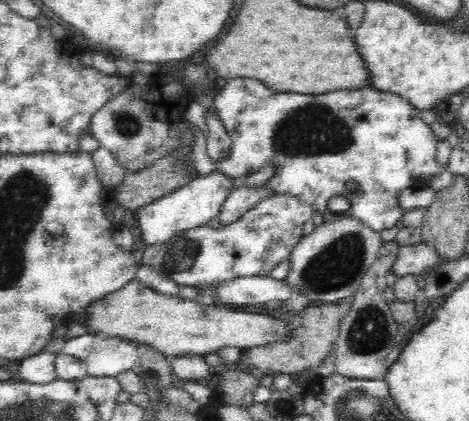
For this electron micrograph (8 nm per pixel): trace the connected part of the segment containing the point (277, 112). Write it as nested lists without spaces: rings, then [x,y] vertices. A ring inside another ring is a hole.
[[[231,78],[226,80],[226,84],[214,92],[214,106],[218,113],[217,120],[224,123],[224,127],[230,134],[231,147],[227,157],[217,160],[214,164],[212,173],[222,174],[227,178],[234,179],[244,176],[246,172],[258,172],[265,166],[274,166],[274,176],[266,182],[272,189],[272,194],[282,193],[295,196],[301,201],[311,204],[314,211],[323,214],[326,221],[333,221],[340,217],[356,217],[364,221],[368,227],[376,230],[388,230],[396,225],[401,225],[400,220],[403,215],[403,209],[398,203],[398,194],[406,188],[418,188],[418,180],[427,180],[427,177],[439,176],[439,173],[447,173],[446,168],[438,162],[438,150],[436,143],[439,142],[430,129],[430,125],[420,118],[420,111],[412,106],[407,100],[394,94],[393,92],[384,92],[372,86],[362,88],[362,90],[350,90],[350,92],[334,92],[334,94],[322,94],[322,96],[304,96],[304,94],[294,94],[294,92],[274,92],[273,89],[264,86],[260,80],[250,80],[250,78]]]

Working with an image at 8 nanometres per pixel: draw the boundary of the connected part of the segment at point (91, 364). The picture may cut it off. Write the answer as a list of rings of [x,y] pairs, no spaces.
[[[96,337],[84,361],[90,377],[118,377],[138,362],[136,341],[120,337]]]

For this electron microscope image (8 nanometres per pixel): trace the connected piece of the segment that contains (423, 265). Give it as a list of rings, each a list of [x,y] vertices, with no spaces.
[[[424,242],[401,246],[391,271],[397,277],[418,274],[432,266],[432,264],[438,265],[439,259],[436,249]]]

